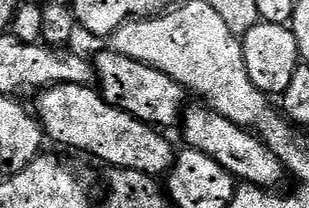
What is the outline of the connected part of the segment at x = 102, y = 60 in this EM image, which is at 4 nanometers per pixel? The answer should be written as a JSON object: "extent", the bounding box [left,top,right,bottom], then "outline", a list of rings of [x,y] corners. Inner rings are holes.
{"extent":[94,50,186,126],"outline":[[[111,50],[98,53],[94,59],[94,80],[106,102],[128,111],[146,124],[161,126],[172,124],[175,120],[177,123],[186,107],[186,89],[174,82],[170,74],[162,74],[162,70],[154,70],[154,66],[146,66],[126,54]]]}

